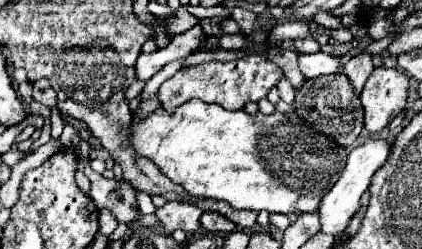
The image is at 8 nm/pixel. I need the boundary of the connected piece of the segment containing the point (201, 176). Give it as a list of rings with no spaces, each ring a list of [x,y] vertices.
[[[191,100],[191,102],[185,102],[181,104],[175,112],[167,112],[163,108],[157,108],[155,112],[149,112],[145,118],[137,118],[133,116],[131,124],[129,124],[129,148],[135,150],[137,156],[143,156],[143,158],[149,158],[151,162],[157,164],[157,168],[169,178],[173,180],[175,184],[181,184],[191,196],[195,198],[213,198],[213,200],[225,200],[229,202],[235,210],[255,210],[255,212],[261,212],[261,210],[267,210],[267,212],[283,212],[283,214],[289,214],[289,212],[317,212],[319,208],[319,202],[323,198],[323,194],[327,194],[327,190],[331,190],[331,186],[335,184],[335,178],[337,178],[337,172],[335,172],[335,164],[345,164],[347,162],[347,152],[345,148],[341,148],[339,144],[331,142],[329,138],[325,138],[323,134],[319,132],[313,132],[309,130],[309,126],[297,116],[297,114],[281,114],[281,112],[273,112],[269,116],[257,112],[257,114],[247,114],[245,110],[225,110],[221,106],[215,106],[215,104],[207,104],[203,100]]]

